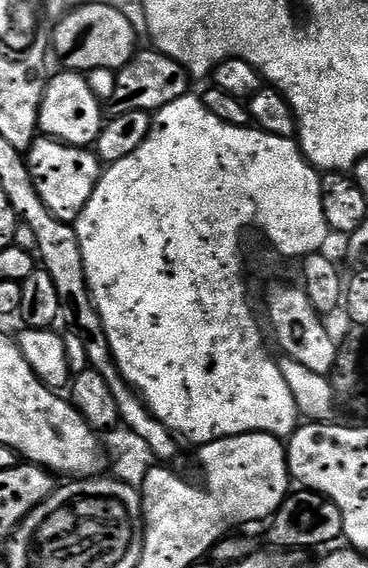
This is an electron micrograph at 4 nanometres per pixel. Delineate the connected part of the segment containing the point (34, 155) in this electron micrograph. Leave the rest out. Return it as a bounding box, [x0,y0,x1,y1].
[24,137,104,225]

